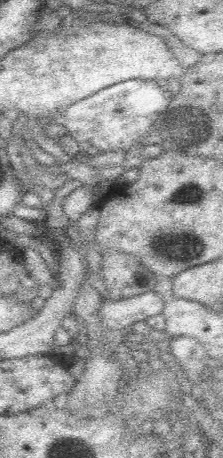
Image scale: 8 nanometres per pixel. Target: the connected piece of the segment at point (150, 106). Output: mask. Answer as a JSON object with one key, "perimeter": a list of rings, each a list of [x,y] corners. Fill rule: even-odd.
{"perimeter":[[[127,80],[123,84],[105,88],[85,100],[79,100],[77,104],[69,106],[63,114],[53,116],[53,120],[65,126],[67,134],[73,134],[81,146],[91,144],[96,146],[99,152],[137,153],[139,148],[144,146],[145,136],[154,127],[153,122],[169,106],[169,102],[171,94],[163,90],[155,80]]]}

